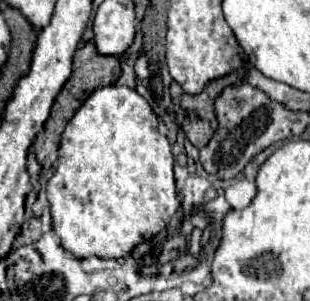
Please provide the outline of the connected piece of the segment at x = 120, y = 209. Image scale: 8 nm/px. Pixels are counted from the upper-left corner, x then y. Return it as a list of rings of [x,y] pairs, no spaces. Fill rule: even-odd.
[[[112,84],[98,88],[76,110],[62,134],[58,166],[46,188],[54,232],[76,258],[126,256],[134,246],[162,232],[170,224],[170,218],[178,212],[180,198],[172,168],[172,146],[168,138],[160,132],[158,116],[144,100],[144,96],[128,86]]]

